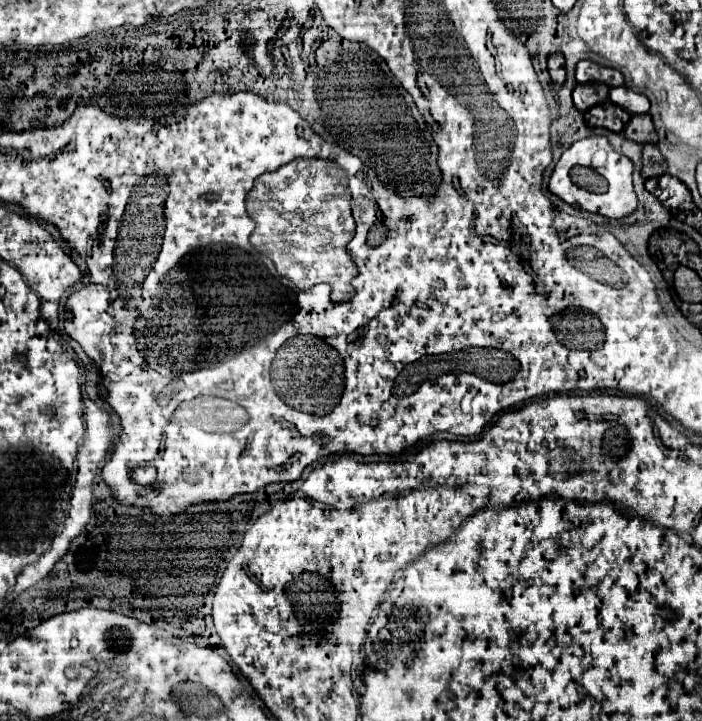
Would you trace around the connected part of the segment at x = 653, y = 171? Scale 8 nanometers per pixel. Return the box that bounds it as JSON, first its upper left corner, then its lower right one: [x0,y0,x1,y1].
[641,144,667,180]

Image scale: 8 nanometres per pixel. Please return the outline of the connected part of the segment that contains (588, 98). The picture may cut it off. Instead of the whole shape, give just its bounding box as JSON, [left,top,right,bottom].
[573,82,609,112]

